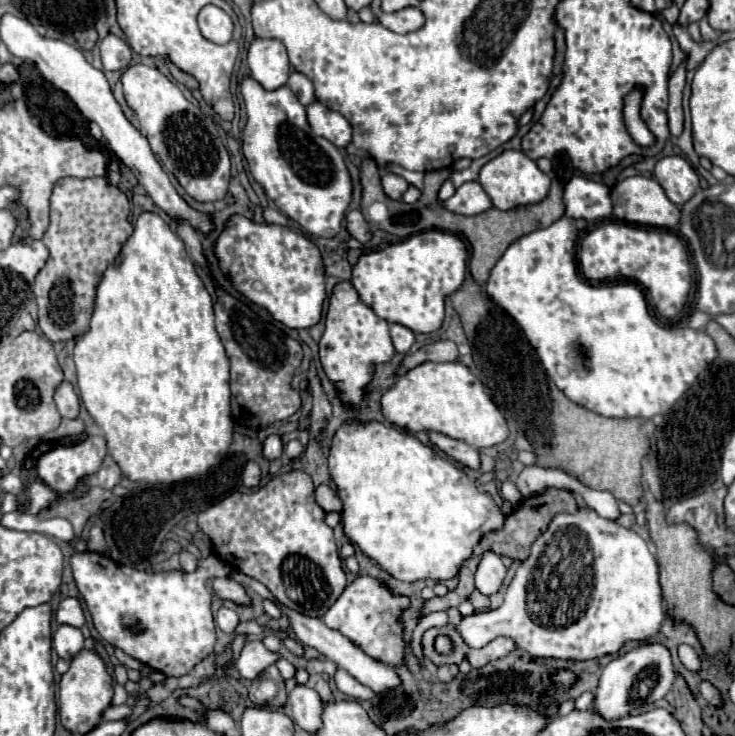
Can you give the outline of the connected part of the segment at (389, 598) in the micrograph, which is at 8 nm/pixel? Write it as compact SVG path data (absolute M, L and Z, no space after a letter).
M357 577L341 597L333 603L333 607L323 615L323 623L331 629L341 631L355 645L359 645L369 657L383 663L399 663L405 657L403 629L399 623L401 611L409 605L407 597L395 597L383 581L373 577Z

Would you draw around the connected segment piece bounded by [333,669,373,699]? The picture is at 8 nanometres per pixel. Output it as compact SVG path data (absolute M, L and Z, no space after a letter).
M339 669L333 679L335 679L339 691L343 691L345 695L349 695L353 699L371 699L371 695L373 695L373 691L369 687L361 685L355 677L347 675L347 671L343 671L343 669Z

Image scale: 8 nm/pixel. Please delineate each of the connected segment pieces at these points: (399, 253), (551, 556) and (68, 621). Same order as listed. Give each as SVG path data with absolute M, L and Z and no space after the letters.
M429 229L381 251L361 255L353 267L351 283L361 299L389 323L403 323L415 333L433 333L445 315L445 297L457 291L465 279L467 245L449 231Z
M579 507L577 513L555 515L549 529L531 545L531 553L519 563L501 607L463 617L455 631L473 649L505 635L535 657L585 661L617 653L625 641L645 641L655 635L665 617L661 595L659 567L647 543L635 531L599 517L589 507Z
M67 597L59 603L59 609L57 609L57 623L59 625L73 625L73 627L83 627L85 623L85 615L83 615L83 609L81 609L81 603L79 599L75 597Z

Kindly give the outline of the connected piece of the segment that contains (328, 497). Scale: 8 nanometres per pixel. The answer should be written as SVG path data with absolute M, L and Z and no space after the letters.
M319 485L317 489L315 489L315 501L317 501L317 505L319 507L323 507L325 511L341 511L343 509L343 505L339 503L339 497L337 497L337 493L331 489L331 487L327 487L327 485Z

